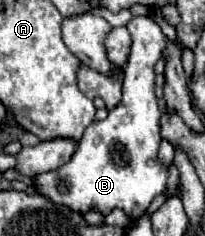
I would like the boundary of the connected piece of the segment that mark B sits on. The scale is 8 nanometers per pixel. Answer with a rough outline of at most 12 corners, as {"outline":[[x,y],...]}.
{"outline":[[133,16],[121,104],[35,192],[135,220],[167,190],[153,66],[167,38]]}

